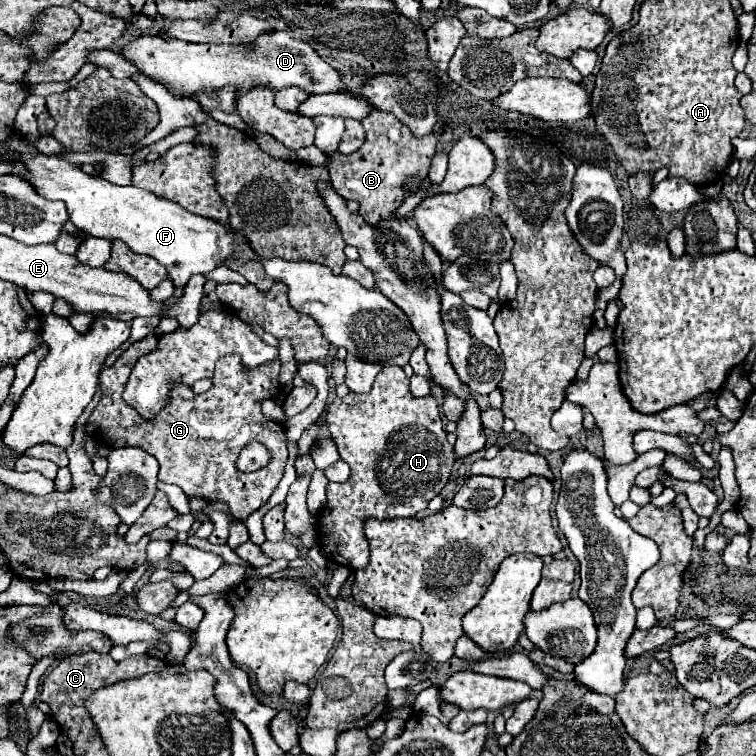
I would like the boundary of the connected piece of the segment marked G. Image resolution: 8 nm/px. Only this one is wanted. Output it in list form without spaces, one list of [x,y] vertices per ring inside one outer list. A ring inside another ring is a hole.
[[[154,334],[130,346],[110,368],[100,374],[102,398],[88,420],[88,436],[110,448],[136,446],[152,454],[160,462],[158,478],[168,484],[180,486],[188,496],[218,500],[228,504],[232,516],[246,520],[252,512],[260,510],[272,492],[276,490],[284,464],[288,460],[286,450],[286,430],[278,422],[268,420],[262,414],[262,402],[272,400],[282,392],[278,374],[280,360],[266,362],[254,370],[246,370],[238,354],[222,356],[216,362],[214,386],[204,394],[194,394],[188,386],[174,386],[170,392],[168,406],[152,420],[146,422],[128,406],[122,398],[122,390],[128,382],[132,366],[142,354],[156,348],[158,338]],[[250,442],[260,442],[270,452],[270,462],[255,472],[236,470],[236,460],[240,450]]]

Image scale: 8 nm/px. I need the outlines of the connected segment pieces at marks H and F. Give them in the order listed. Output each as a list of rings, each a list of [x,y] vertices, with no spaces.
[[[386,366],[374,380],[372,390],[366,394],[366,402],[352,404],[346,398],[334,398],[326,412],[326,426],[334,438],[340,458],[352,468],[348,482],[336,484],[328,482],[326,496],[328,502],[318,514],[318,546],[326,552],[326,558],[334,564],[358,570],[368,564],[368,540],[362,534],[366,518],[412,518],[420,510],[428,508],[428,502],[440,494],[440,490],[450,480],[454,466],[454,450],[446,440],[446,430],[442,424],[438,400],[432,396],[414,398],[410,392],[410,380],[402,368]]]
[[[14,154],[6,158],[8,162],[24,162],[26,180],[32,188],[46,200],[62,200],[68,206],[70,220],[74,226],[86,234],[108,240],[122,240],[136,254],[148,254],[166,266],[176,292],[164,302],[164,306],[174,306],[178,302],[178,292],[184,290],[190,276],[208,274],[216,266],[224,266],[226,258],[234,258],[236,264],[248,260],[260,260],[248,246],[242,234],[232,232],[228,226],[206,220],[202,216],[192,216],[180,204],[158,198],[150,190],[140,190],[134,186],[116,186],[100,176],[88,176],[78,166],[62,160],[58,156],[38,154]]]

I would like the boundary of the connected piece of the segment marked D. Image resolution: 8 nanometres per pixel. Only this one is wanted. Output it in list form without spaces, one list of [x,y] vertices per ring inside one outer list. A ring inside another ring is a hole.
[[[272,32],[272,38],[260,38],[256,46],[216,46],[216,44],[190,44],[184,40],[164,40],[160,36],[142,36],[132,40],[122,54],[132,58],[136,66],[156,82],[164,84],[176,96],[198,96],[200,90],[214,92],[226,84],[234,84],[238,92],[248,92],[252,86],[268,84],[274,90],[300,86],[310,94],[326,94],[344,90],[346,84],[338,72],[332,70],[310,44],[294,40],[288,32]]]

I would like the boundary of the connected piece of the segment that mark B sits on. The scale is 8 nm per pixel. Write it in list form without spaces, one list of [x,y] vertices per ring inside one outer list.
[[[372,110],[362,120],[362,126],[366,130],[366,142],[358,152],[348,156],[340,152],[326,152],[326,168],[330,172],[332,186],[342,198],[360,202],[358,212],[366,218],[366,222],[376,224],[384,218],[394,220],[396,216],[392,212],[408,196],[408,192],[404,190],[408,178],[428,174],[432,154],[436,152],[436,138],[434,134],[416,138],[412,130],[406,124],[402,124],[394,114],[382,110]]]

